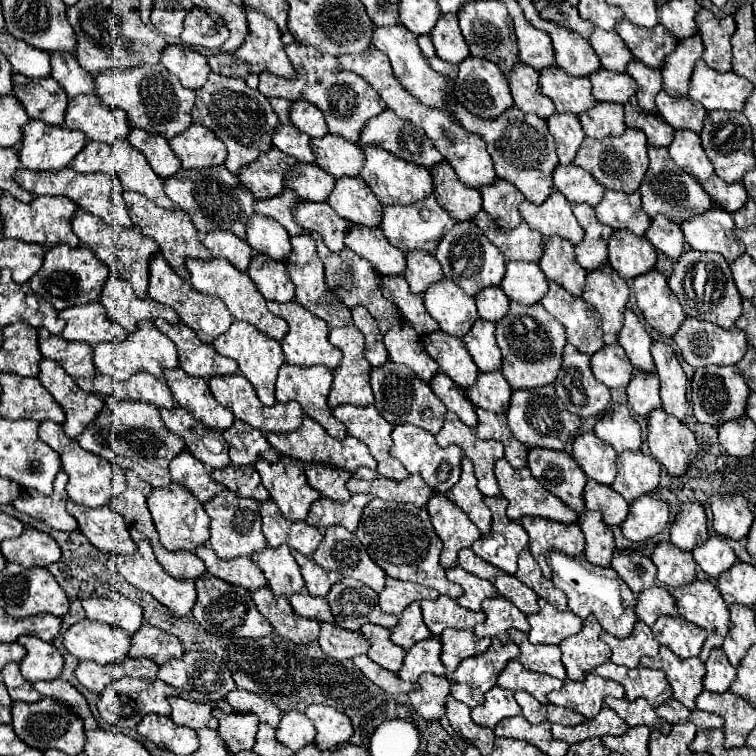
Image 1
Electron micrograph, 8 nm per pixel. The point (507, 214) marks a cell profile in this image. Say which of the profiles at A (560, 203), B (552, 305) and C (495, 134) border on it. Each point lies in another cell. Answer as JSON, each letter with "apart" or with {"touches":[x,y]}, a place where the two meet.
{"A":{"touches":[519,210]},"B":"apart","C":{"touches":[513,185]}}

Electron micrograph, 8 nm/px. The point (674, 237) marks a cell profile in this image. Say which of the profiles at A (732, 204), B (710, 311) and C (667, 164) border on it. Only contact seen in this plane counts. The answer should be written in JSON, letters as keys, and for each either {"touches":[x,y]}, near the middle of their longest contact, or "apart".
{"A":"apart","B":{"touches":[680,255]},"C":{"touches":[666,217]}}

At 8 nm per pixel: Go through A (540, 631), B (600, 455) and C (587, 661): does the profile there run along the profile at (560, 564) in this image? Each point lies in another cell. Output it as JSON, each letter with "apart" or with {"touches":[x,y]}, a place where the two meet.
{"A":{"touches":[575,614]},"B":"apart","C":{"touches":[596,619]}}

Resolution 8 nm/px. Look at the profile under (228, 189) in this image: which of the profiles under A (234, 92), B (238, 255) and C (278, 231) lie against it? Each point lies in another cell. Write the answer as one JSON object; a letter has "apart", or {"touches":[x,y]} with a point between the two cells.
{"A":{"touches":[229,169]},"B":{"touches":[226,231]},"C":{"touches":[247,225]}}

